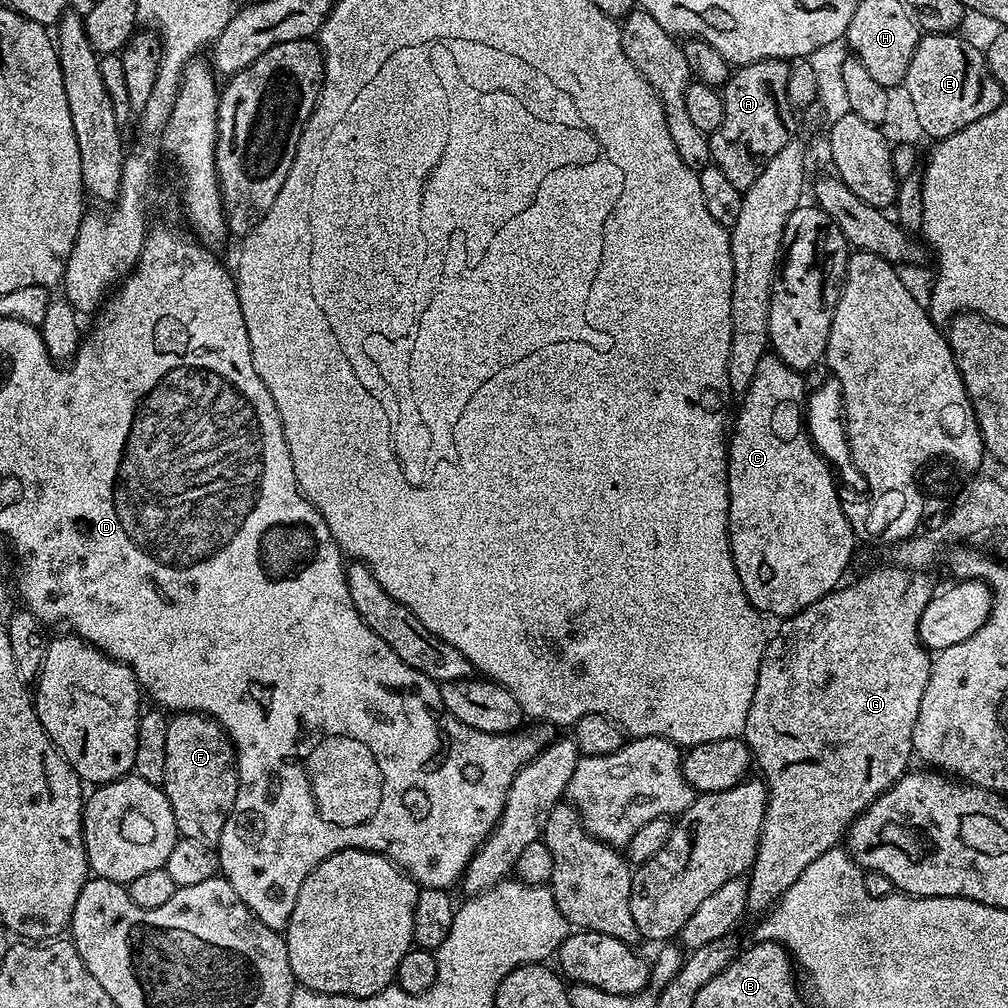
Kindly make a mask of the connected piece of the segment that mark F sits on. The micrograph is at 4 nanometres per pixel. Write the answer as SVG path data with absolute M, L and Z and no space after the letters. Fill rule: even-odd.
M178 712L168 720L166 778L162 787L174 810L177 833L190 842L219 849L228 812L238 794L238 774L236 749L217 720L202 712Z

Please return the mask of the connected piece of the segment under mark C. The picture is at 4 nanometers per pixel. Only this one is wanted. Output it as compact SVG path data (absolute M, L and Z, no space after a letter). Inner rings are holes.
M775 354L764 356L762 362L758 362L758 370L754 370L754 382L750 382L750 390L746 390L746 394L739 401L740 413L737 416L735 413L734 423L731 425L730 435L726 440L728 453L728 545L732 551L734 570L742 582L742 590L753 608L761 614L769 612L772 616L780 616L779 618L793 616L795 612L800 612L806 606L818 602L818 598L822 598L827 592L836 591L838 585L845 579L845 577L843 578L844 571L847 570L848 563L852 560L852 551L858 547L856 533L852 531L850 522L844 513L842 499L840 500L839 494L836 493L836 488L838 489L837 477L829 463L816 451L816 447L808 435L808 430L805 428L805 401L806 389L803 375L795 372L790 366L786 366L786 362L779 360Z

